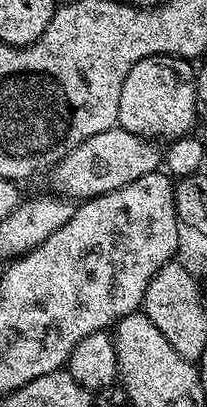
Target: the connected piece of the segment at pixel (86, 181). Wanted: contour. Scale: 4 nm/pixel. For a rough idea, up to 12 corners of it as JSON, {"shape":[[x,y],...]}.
{"shape":[[118,126],[50,169],[82,202],[160,171],[154,139]]}

